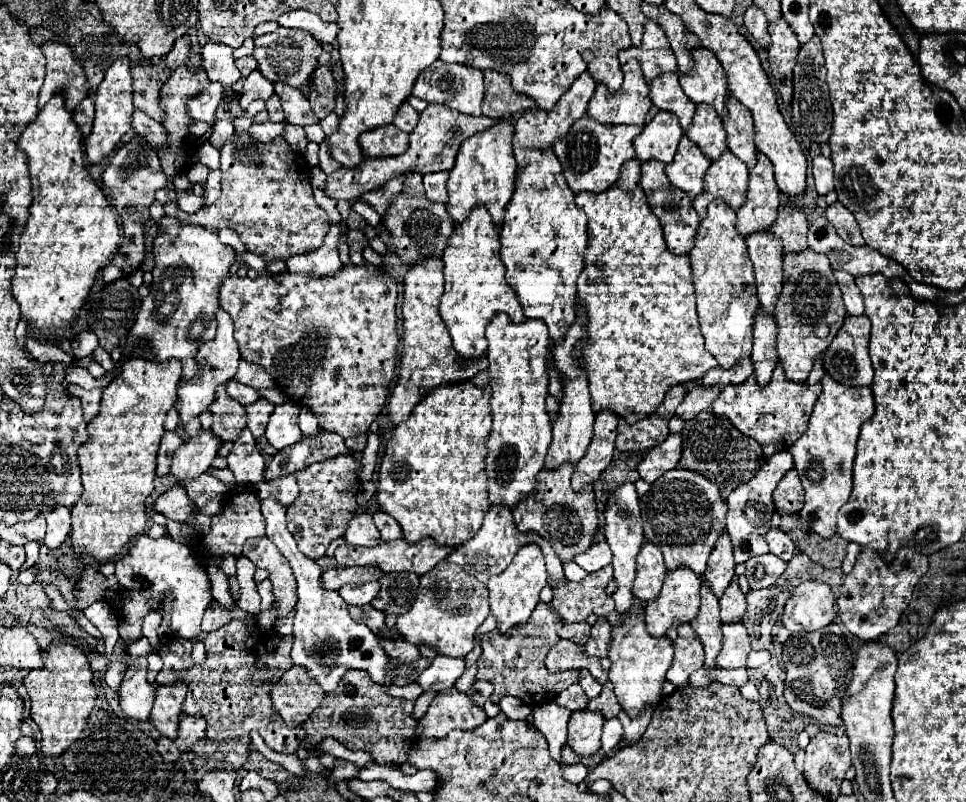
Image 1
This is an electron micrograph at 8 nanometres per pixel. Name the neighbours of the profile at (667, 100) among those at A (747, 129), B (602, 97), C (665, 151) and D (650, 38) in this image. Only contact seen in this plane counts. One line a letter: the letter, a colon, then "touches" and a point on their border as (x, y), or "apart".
A: apart
B: touches (648, 94)
C: touches (674, 115)
D: touches (661, 73)

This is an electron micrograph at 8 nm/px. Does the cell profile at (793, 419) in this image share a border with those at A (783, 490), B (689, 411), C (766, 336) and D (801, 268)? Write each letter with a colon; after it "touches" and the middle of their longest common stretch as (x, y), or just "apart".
A: apart
B: touches (715, 399)
C: touches (770, 378)
D: touches (807, 375)

